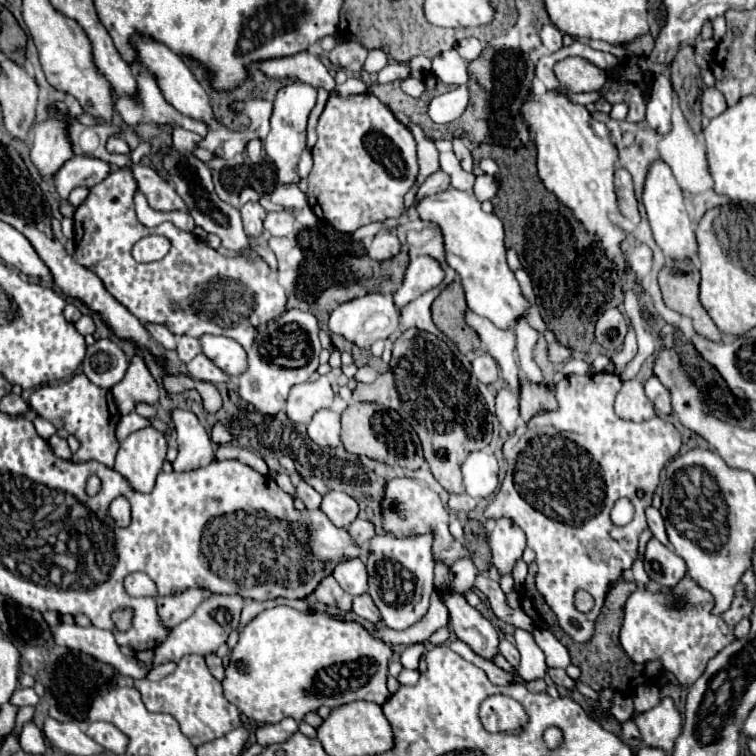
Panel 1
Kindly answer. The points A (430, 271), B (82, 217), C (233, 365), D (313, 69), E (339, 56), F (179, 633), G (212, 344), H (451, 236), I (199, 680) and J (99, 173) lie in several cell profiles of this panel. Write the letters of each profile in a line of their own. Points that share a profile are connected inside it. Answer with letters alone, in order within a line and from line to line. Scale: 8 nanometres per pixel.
A
B
C G
D
E
F
H
I
J

